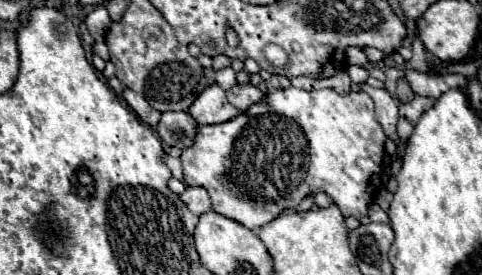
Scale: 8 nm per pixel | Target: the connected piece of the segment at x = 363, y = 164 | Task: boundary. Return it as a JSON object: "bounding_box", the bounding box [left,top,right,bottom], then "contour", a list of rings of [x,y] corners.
{"bounding_box":[182,89,386,231],"contour":[[[282,89],[268,93],[264,101],[252,105],[246,113],[220,125],[200,125],[196,143],[182,151],[186,185],[204,187],[210,193],[212,209],[220,215],[244,223],[256,231],[276,219],[284,209],[294,209],[306,195],[326,193],[344,217],[362,219],[374,193],[383,185],[384,141],[386,135],[374,117],[374,103],[364,91],[338,95],[332,89],[304,91]]]}

